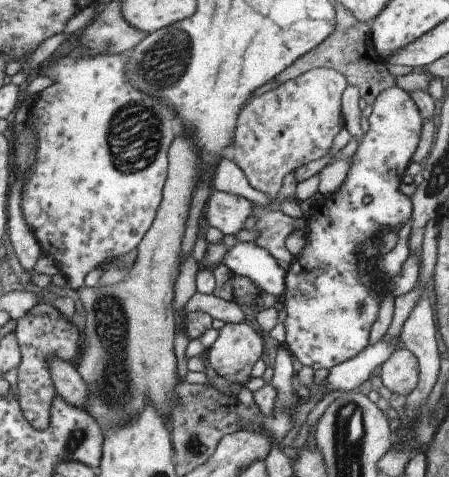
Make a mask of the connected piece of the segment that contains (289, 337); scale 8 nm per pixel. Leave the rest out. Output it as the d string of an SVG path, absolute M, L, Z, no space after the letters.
M401 87L383 89L373 101L367 122L369 130L363 134L350 158L346 177L331 195L323 197L322 202L313 204L313 208L306 215L308 230L305 247L285 271L282 308L287 317L284 320L283 344L302 366L311 366L313 369L330 369L353 358L368 344L370 326L376 317L378 300L382 292L387 291L387 282L381 283L377 280L378 271L375 276L365 275L361 244L371 236L379 239L388 229L405 224L412 211L411 201L408 196L397 190L397 186L411 162L410 158L417 146L423 123L414 100Z

